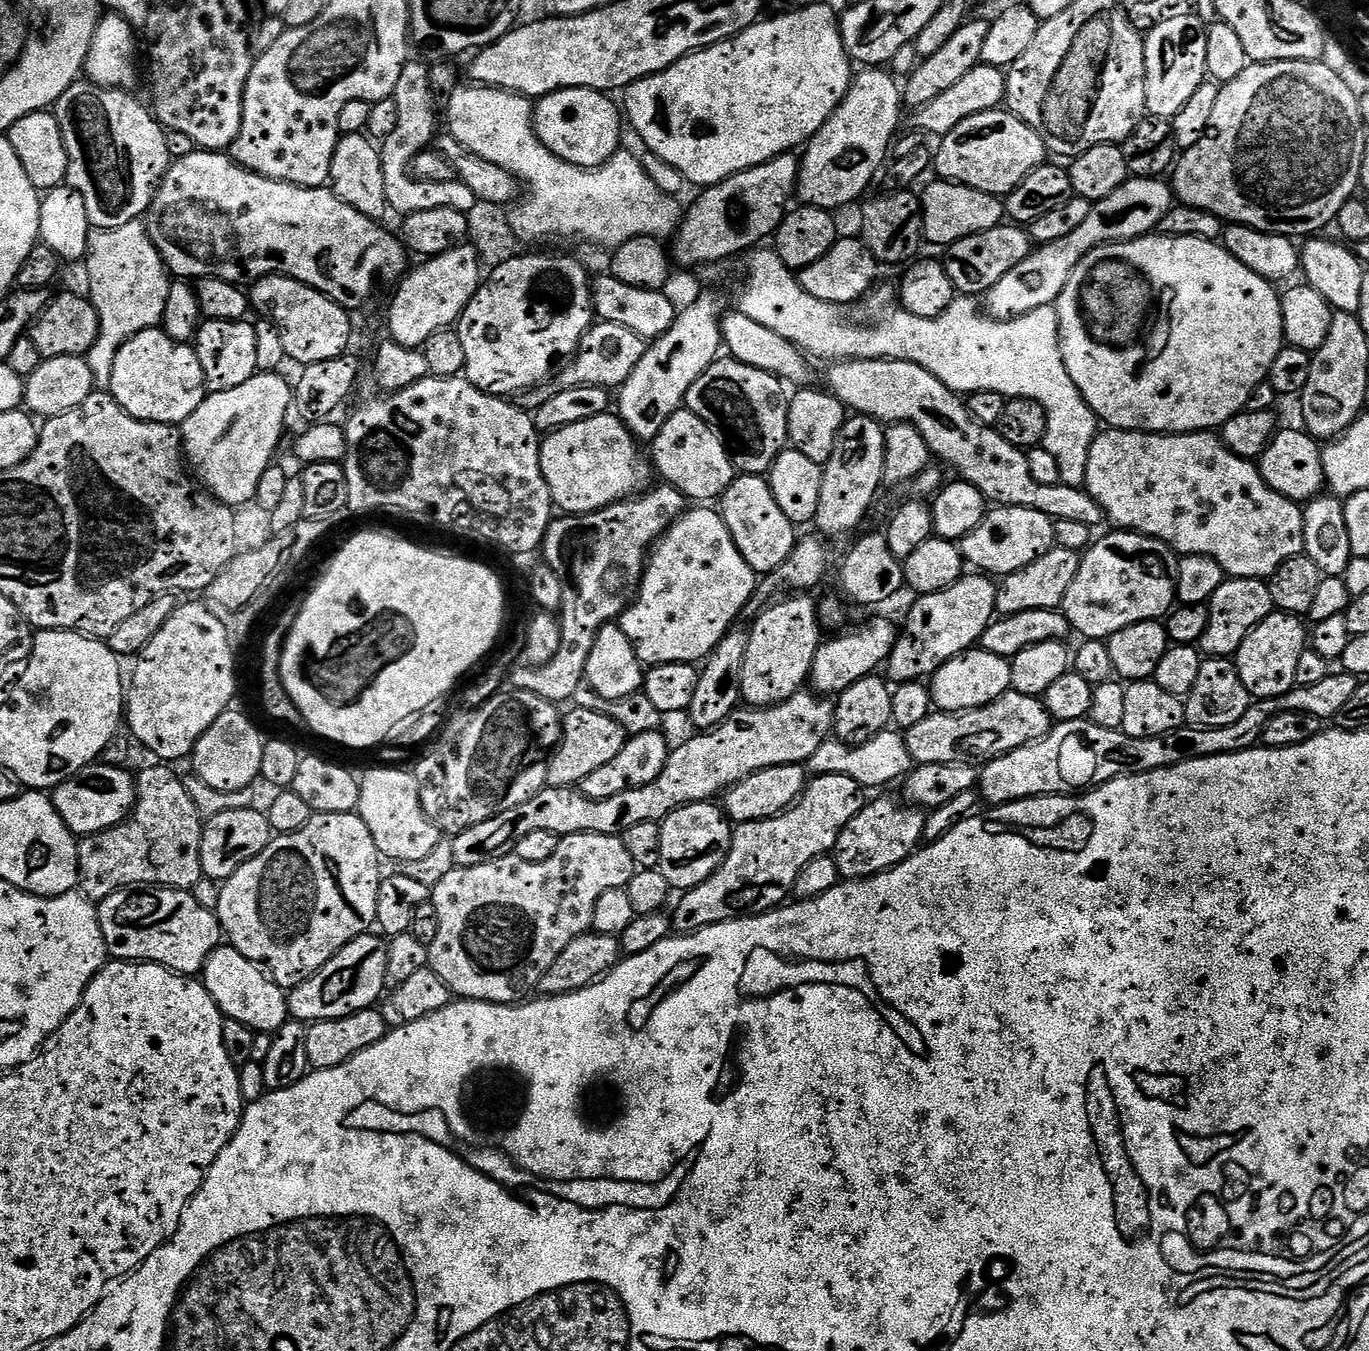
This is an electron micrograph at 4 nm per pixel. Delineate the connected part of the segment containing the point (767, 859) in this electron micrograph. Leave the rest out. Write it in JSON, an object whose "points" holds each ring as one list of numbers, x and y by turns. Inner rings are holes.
{"points":[[842,774,812,776,804,795,781,816,735,825,730,854,726,854,722,866,718,866,718,870,714,870,714,874,710,874,706,882,687,889,681,895,684,897,677,902,676,909,675,904,671,909,673,929,680,934,697,932,706,926,730,922,743,916,760,916,763,912,781,907,792,896,792,887,798,874,802,874,802,866,806,866,806,862,814,862,814,858,829,855,835,849,838,838,850,822,850,818,860,813,865,803,865,789,858,782,854,782,854,778]]}

